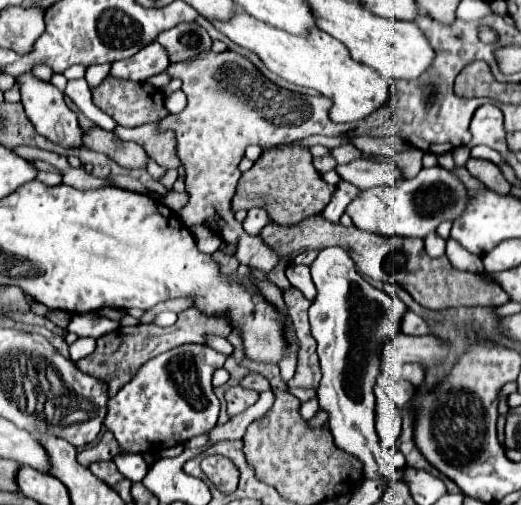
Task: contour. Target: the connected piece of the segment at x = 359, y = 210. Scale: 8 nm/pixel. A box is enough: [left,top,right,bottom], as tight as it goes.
[345,167,467,237]

